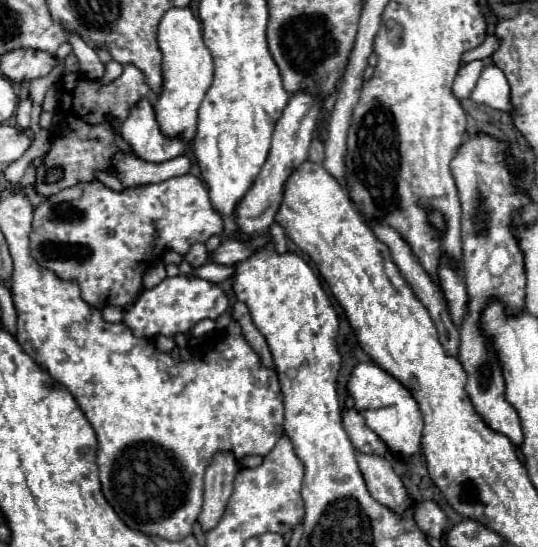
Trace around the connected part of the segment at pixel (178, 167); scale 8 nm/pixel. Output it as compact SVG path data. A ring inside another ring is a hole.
M117 153L113 159L113 165L117 169L117 177L125 187L139 187L149 183L161 183L163 179L179 177L189 173L189 159L185 155L175 157L165 163L147 163L135 155Z

